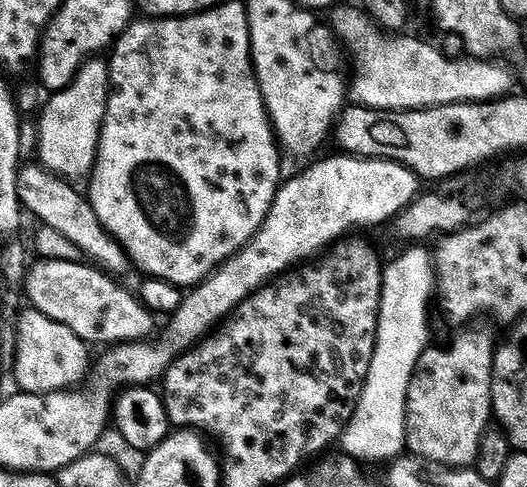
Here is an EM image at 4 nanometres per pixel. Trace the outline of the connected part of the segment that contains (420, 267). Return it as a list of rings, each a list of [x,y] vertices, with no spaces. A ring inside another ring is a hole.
[[[413,249],[383,271],[382,301],[376,323],[375,345],[371,349],[353,417],[343,430],[339,445],[352,459],[390,462],[407,444],[407,387],[418,370],[421,356],[430,346],[429,307],[435,297],[437,274],[430,252]]]

